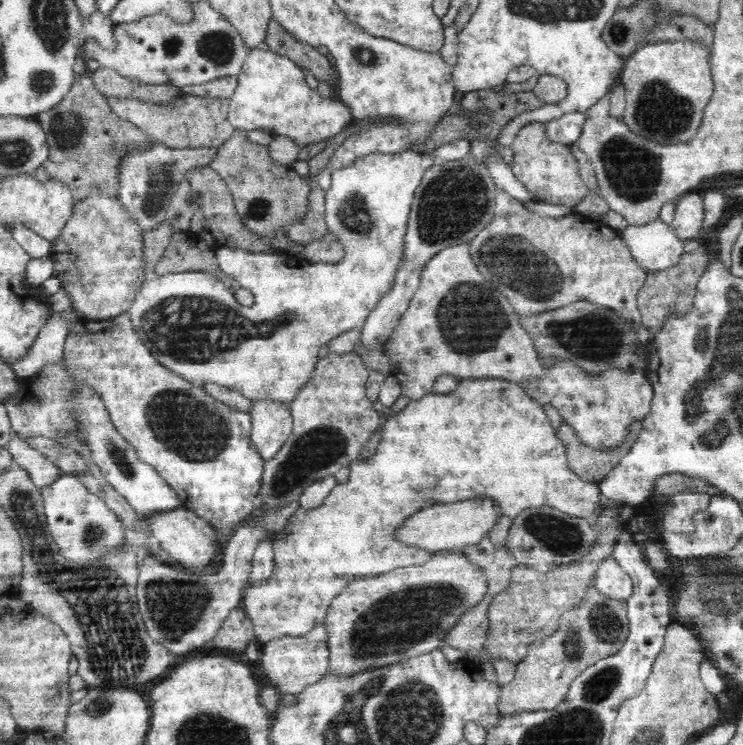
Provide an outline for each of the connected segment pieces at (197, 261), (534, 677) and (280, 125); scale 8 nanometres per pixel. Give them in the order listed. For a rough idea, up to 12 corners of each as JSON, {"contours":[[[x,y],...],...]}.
{"contours":[[[174,232],[153,275],[202,270],[241,287],[219,267],[215,247],[194,232]],[[591,585],[528,646],[499,712],[555,710],[623,648],[627,602]],[[261,46],[237,76],[227,120],[303,147],[354,119]]]}

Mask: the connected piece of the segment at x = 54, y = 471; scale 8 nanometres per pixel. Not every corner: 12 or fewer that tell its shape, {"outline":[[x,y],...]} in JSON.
{"outline":[[17,433],[8,449],[38,488],[62,472]]}

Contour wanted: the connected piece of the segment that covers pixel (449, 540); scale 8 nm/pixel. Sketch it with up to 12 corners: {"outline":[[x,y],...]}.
{"outline":[[480,494],[425,506],[394,536],[434,553],[479,543],[500,507]]}

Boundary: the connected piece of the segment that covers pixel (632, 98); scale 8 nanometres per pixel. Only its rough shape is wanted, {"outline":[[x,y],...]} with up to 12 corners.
{"outline":[[646,43],[624,62],[621,118],[648,141],[698,134],[710,48]]}

